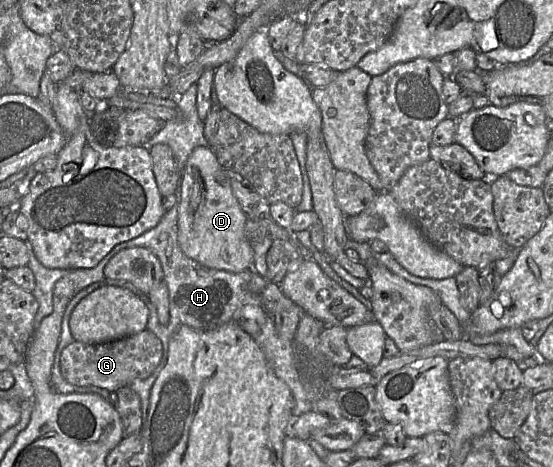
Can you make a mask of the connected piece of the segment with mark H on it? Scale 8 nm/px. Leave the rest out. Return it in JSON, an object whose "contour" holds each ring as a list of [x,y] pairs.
{"contour":[[[175,204],[152,229],[120,246],[119,252],[133,247],[150,250],[160,261],[164,281],[168,288],[169,308],[172,316],[166,328],[171,338],[181,325],[195,330],[214,330],[229,322],[237,323],[263,351],[265,358],[275,375],[290,388],[294,406],[292,415],[300,417],[312,411],[313,404],[325,397],[334,397],[337,393],[329,383],[334,369],[332,362],[319,350],[298,349],[294,340],[284,340],[275,328],[272,318],[266,313],[261,303],[261,294],[248,289],[253,269],[239,273],[216,270],[205,267],[188,258],[178,244],[178,204]]]}

